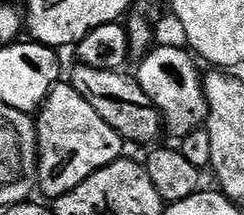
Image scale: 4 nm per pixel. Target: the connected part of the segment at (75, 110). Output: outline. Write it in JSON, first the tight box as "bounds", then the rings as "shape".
{"bounds":[36,84,123,198],"shape":[[[55,84],[36,116],[37,191],[49,198],[68,194],[104,166],[123,159],[122,147],[122,135],[112,130],[112,126],[108,126],[108,122],[104,122],[88,102],[84,102],[73,84]]]}

